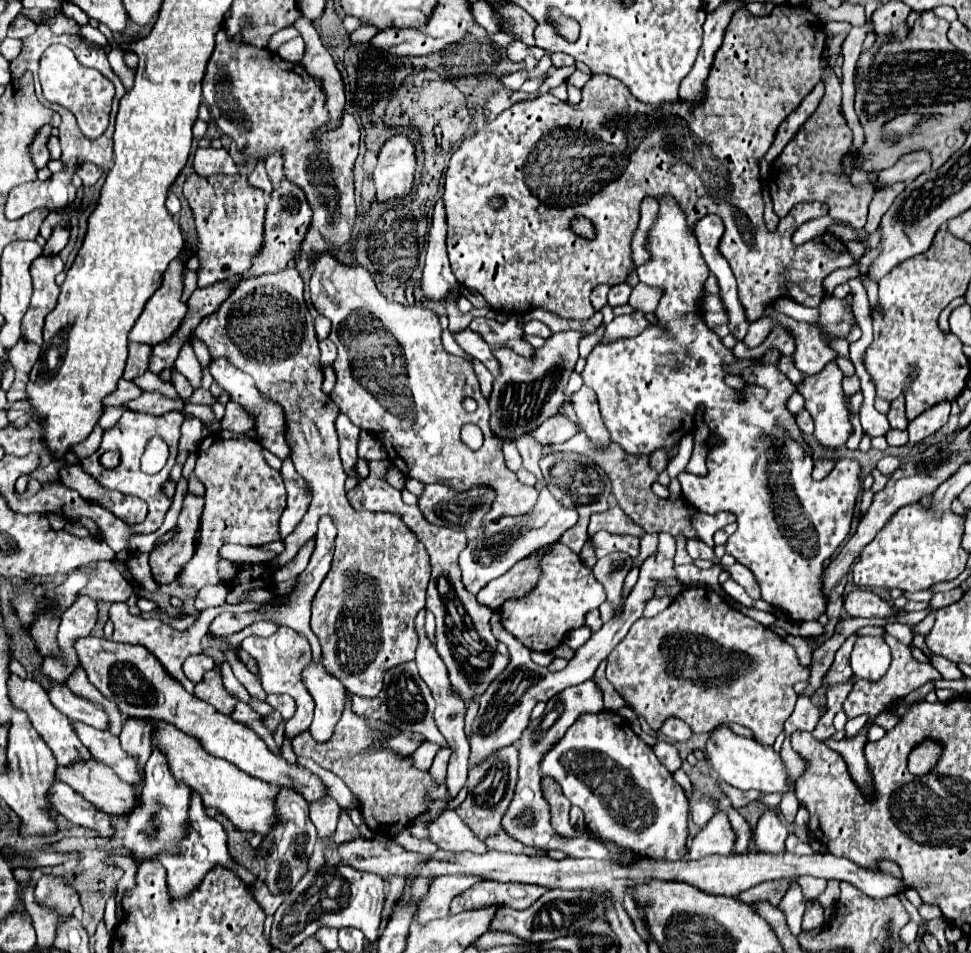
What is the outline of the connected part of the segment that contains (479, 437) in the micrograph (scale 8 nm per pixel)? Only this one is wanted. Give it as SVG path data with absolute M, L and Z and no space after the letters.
M467 424L467 426L463 426L463 434L461 434L461 438L463 438L463 442L465 442L467 446L471 446L473 450L477 450L484 441L482 431L475 424Z

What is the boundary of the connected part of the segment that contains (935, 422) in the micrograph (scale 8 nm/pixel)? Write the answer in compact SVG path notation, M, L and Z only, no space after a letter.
M943 402L943 406L933 406L931 410L925 410L923 414L919 414L919 418L909 422L909 438L917 444L923 442L927 436L933 436L949 418L949 402Z

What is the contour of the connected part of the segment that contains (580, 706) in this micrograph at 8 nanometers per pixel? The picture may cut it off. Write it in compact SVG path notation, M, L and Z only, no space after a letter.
M587 680L579 686L573 686L571 690L563 690L563 694L559 694L559 698L551 698L551 702L547 702L547 710L543 712L541 718L535 718L529 722L527 730L523 732L521 740L517 742L519 748L519 780L515 786L515 796L503 816L501 828L515 838L517 842L521 842L523 846L531 846L535 850L563 850L567 856L575 856L575 858L609 858L613 860L613 854L609 852L607 846L601 846L599 842L591 842L591 838L573 838L571 842L563 842L563 838L559 838L559 834L555 834L555 830L551 828L551 812L549 812L549 804L543 798L543 790L541 790L541 760L543 756L565 736L565 732L573 726L573 722L581 716L581 714L597 714L603 710L603 694L601 690L595 686L593 680Z

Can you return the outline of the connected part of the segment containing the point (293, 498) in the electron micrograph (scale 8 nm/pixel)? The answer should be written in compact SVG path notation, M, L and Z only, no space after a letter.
M285 458L283 468L281 468L281 476L285 480L285 488L287 488L287 508L281 516L279 528L281 528L281 538L285 538L287 534L291 534L295 530L295 526L301 522L303 514L307 512L307 506L311 502L311 488L309 484L297 474L293 462L289 458Z

